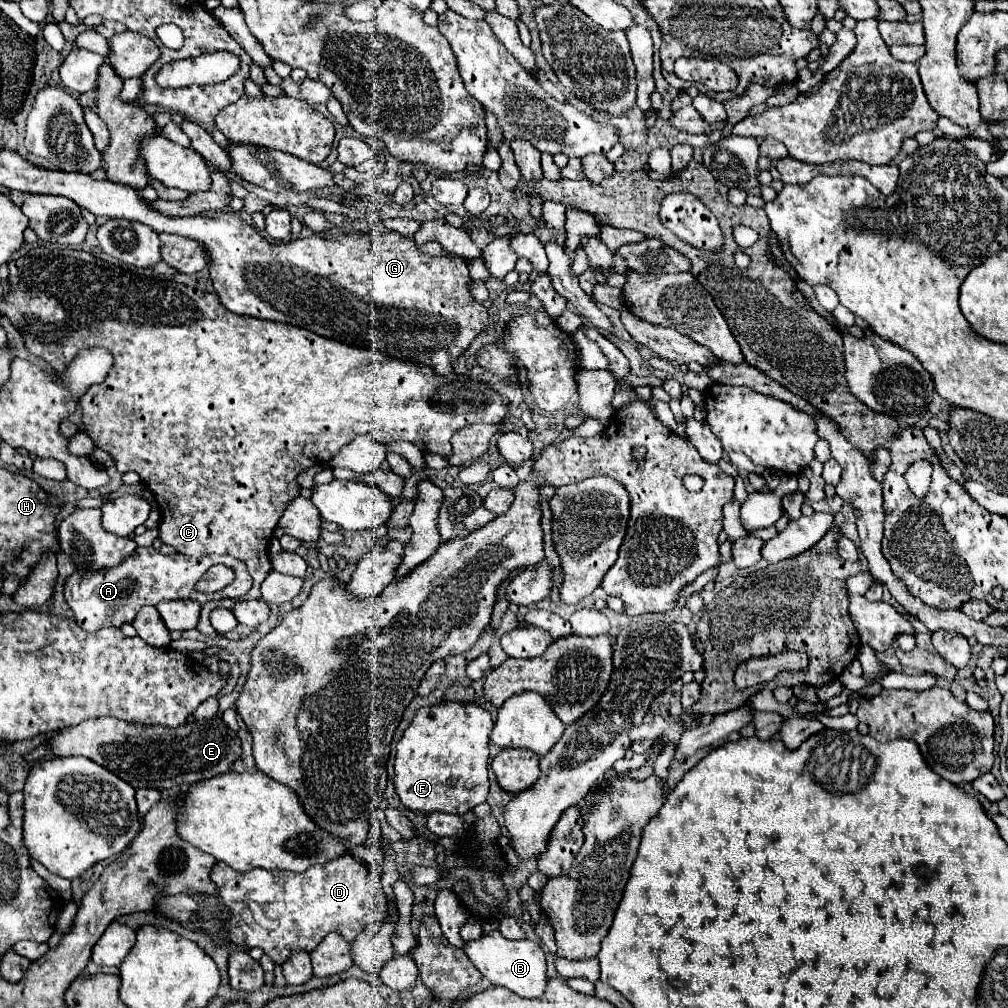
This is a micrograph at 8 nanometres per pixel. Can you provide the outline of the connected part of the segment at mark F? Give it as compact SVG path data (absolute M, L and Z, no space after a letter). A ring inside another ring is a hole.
M439 703L421 707L397 743L395 791L401 803L415 813L463 815L483 803L489 793L487 763L491 715L479 703Z

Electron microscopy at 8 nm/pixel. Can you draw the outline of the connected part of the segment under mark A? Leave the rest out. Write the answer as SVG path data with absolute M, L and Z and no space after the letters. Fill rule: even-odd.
M137 547L135 553L131 553L117 567L73 573L65 583L65 597L77 617L77 623L85 631L93 633L93 631L99 631L101 627L109 627L109 625L121 627L125 623L133 623L135 615L145 605L157 605L161 601L173 601L173 599L191 599L191 601L197 601L199 605L205 605L207 601L239 599L249 591L249 587L251 587L251 577L247 573L247 567L241 561L231 559L231 555L207 555L207 557L187 557L179 553L163 555L155 547ZM217 563L233 569L235 573L233 583L211 595L197 593L193 585L205 575L209 567Z

